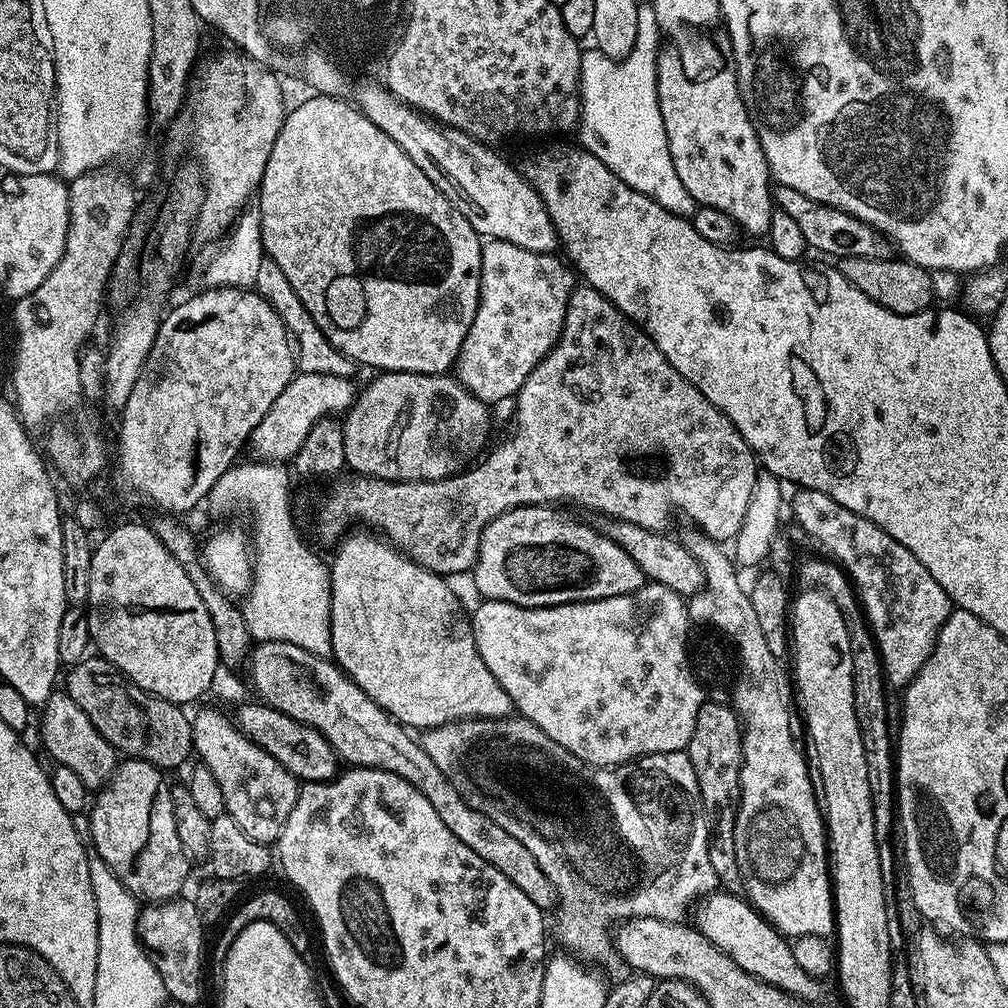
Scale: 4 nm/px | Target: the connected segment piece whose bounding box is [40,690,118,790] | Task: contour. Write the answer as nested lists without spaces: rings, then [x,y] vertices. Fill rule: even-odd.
[[[53,691],[44,710],[40,716],[40,740],[44,743],[45,750],[53,756],[56,764],[74,770],[74,774],[78,774],[78,778],[82,778],[82,782],[89,789],[99,789],[117,767],[116,749],[108,745],[106,738],[98,734],[98,730],[94,730],[90,718],[86,718],[86,714],[78,710],[78,702],[74,702],[74,698],[70,698],[67,691]]]

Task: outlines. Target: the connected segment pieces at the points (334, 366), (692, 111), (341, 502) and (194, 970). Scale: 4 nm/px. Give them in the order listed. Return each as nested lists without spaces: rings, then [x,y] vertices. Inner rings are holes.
[[[267,258],[261,259],[254,288],[265,300],[268,300],[272,304],[272,308],[280,315],[280,321],[288,329],[296,347],[294,359],[300,372],[326,374],[327,376],[337,376],[338,378],[355,377],[354,374],[358,371],[356,361],[341,354],[324,337],[322,330],[314,322],[314,318],[310,318],[310,314],[302,306],[298,294],[294,294],[290,282],[286,282],[286,278],[282,274],[282,269],[279,268],[276,262]]]
[[[675,46],[661,47],[656,53],[656,93],[666,126],[666,142],[682,186],[690,190],[697,205],[722,210],[722,214],[732,217],[745,233],[763,237],[772,221],[774,188],[749,105],[745,97],[744,100],[740,97],[741,85],[732,80],[716,80],[713,84],[697,82],[683,73],[683,62]]]
[[[580,286],[572,293],[571,302],[568,304],[568,314],[564,319],[564,329],[560,332],[560,339],[555,347],[548,353],[547,359],[539,364],[526,378],[526,382],[520,387],[516,396],[520,400],[520,421],[524,421],[524,436],[516,440],[516,448],[512,452],[489,451],[488,462],[480,464],[473,472],[463,473],[464,481],[460,484],[460,504],[464,508],[472,507],[468,512],[468,544],[464,544],[464,520],[456,513],[448,492],[435,480],[413,480],[405,482],[402,480],[379,480],[377,476],[362,476],[359,474],[348,474],[345,480],[336,480],[328,488],[328,493],[320,500],[320,505],[313,510],[310,505],[304,504],[300,508],[298,520],[304,524],[312,524],[312,536],[320,544],[332,544],[348,528],[351,520],[357,520],[368,528],[377,528],[379,535],[396,552],[403,554],[413,564],[419,564],[421,568],[427,568],[429,572],[435,572],[445,578],[452,572],[466,572],[473,567],[476,560],[476,550],[480,545],[480,531],[490,523],[495,516],[501,516],[510,508],[523,508],[525,506],[544,506],[548,500],[573,500],[584,508],[593,508],[596,514],[613,516],[626,522],[634,522],[634,526],[651,528],[653,530],[663,529],[668,520],[668,507],[672,503],[682,508],[692,519],[697,520],[699,529],[707,534],[711,540],[717,542],[735,541],[736,535],[740,533],[742,522],[746,518],[746,506],[750,506],[752,492],[758,486],[756,480],[756,468],[758,472],[758,461],[749,444],[744,441],[742,434],[722,414],[719,408],[715,408],[709,400],[701,394],[697,388],[674,366],[668,364],[668,359],[658,350],[654,341],[642,331],[637,330],[627,319],[622,318],[622,313],[616,309],[610,301],[596,288]]]
[[[171,898],[163,902],[152,902],[141,907],[136,917],[136,935],[140,943],[151,953],[152,964],[164,983],[164,990],[169,1001],[177,1000],[180,1004],[196,1004],[200,1000],[200,955],[205,955],[204,928],[205,925],[198,918],[198,910],[191,899],[180,900]]]

